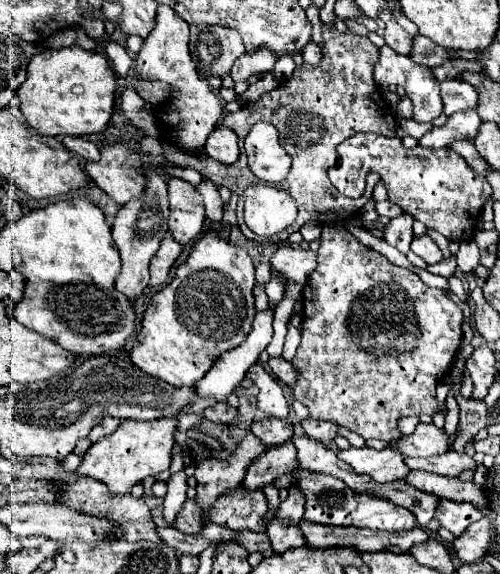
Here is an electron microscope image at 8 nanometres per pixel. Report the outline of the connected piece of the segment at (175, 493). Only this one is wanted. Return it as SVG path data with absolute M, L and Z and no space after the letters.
M184 469L178 471L178 473L174 473L166 481L166 485L168 485L168 493L164 497L164 517L166 517L168 523L172 523L174 515L178 515L178 511L182 509L182 503L186 501L186 489L188 489L188 485L186 485L186 473L184 473Z

